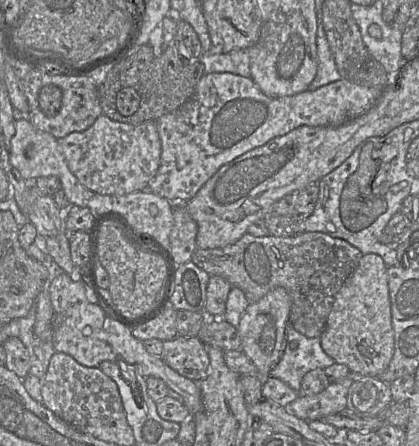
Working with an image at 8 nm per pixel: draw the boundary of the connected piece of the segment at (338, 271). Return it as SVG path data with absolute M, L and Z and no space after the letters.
M301 232L291 237L276 237L268 234L256 237L244 234L228 246L212 249L196 249L191 261L210 276L222 277L232 287L243 291L249 303L254 303L276 287L287 290L291 297L289 322L295 330L308 338L320 338L325 330L336 294L352 275L364 254L349 242L322 232Z

